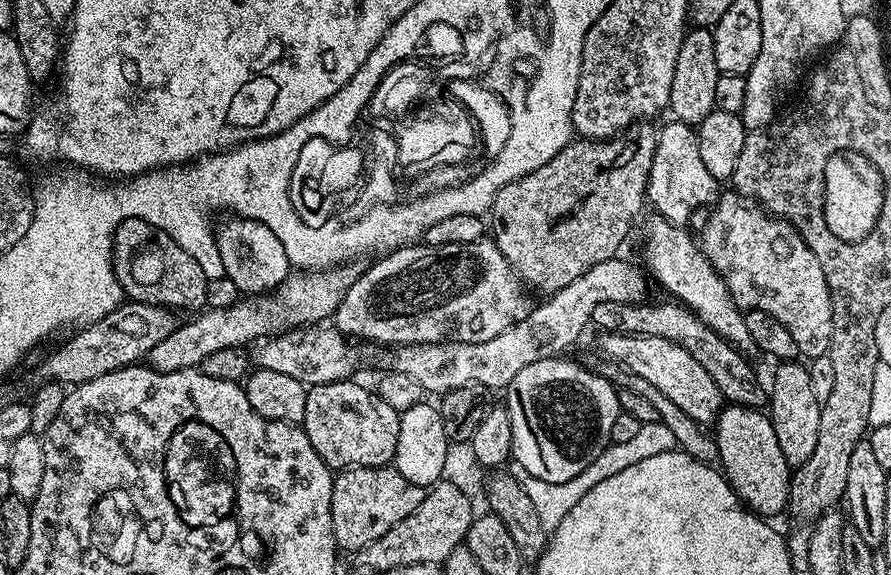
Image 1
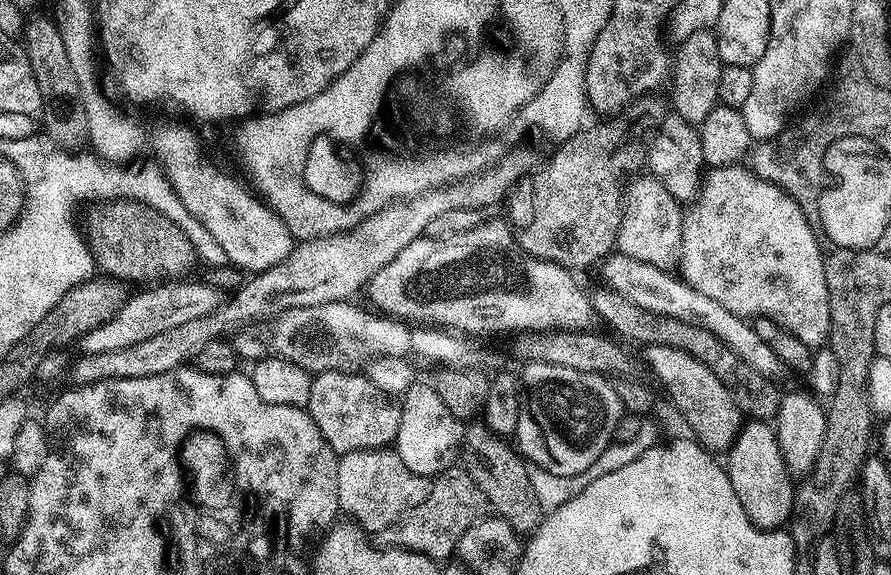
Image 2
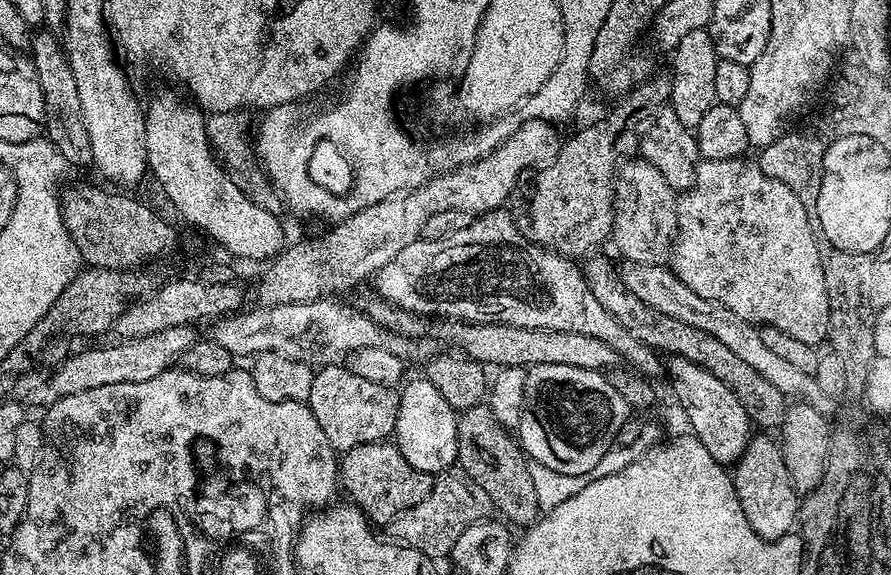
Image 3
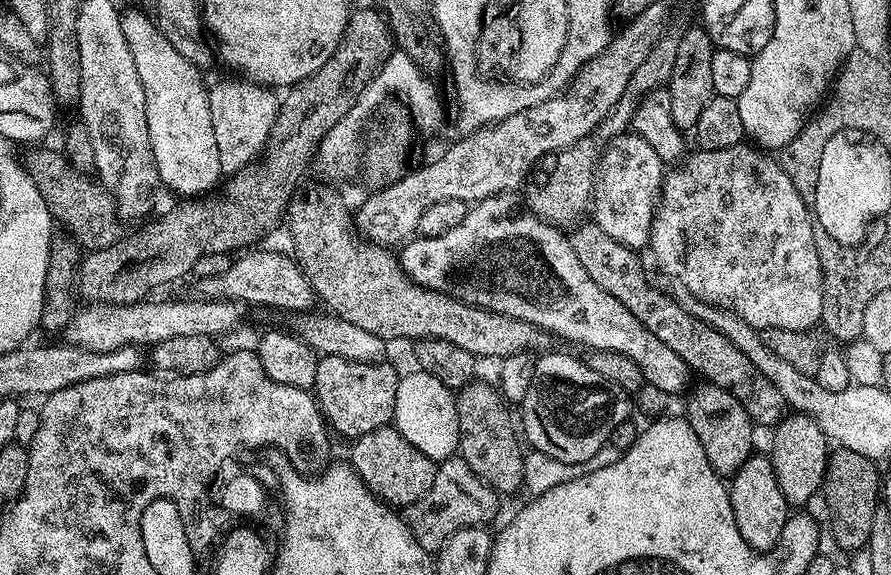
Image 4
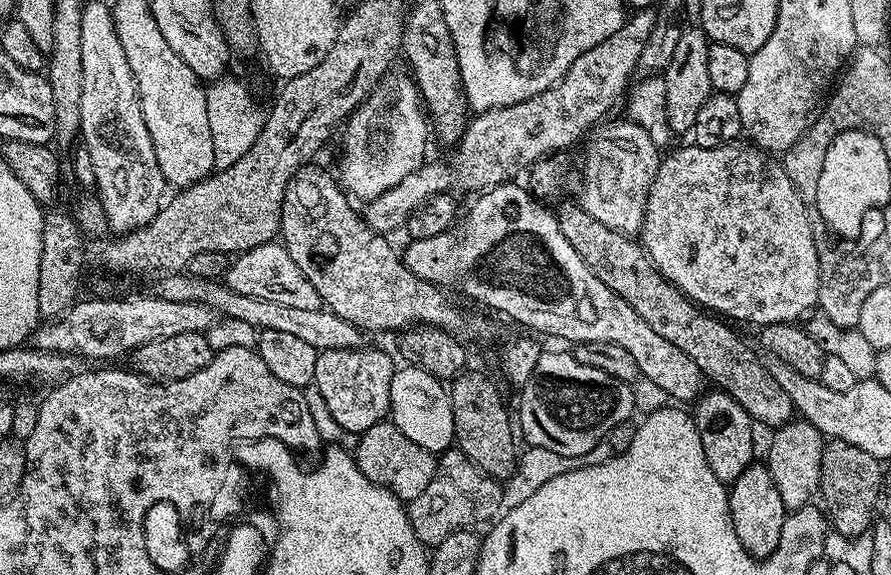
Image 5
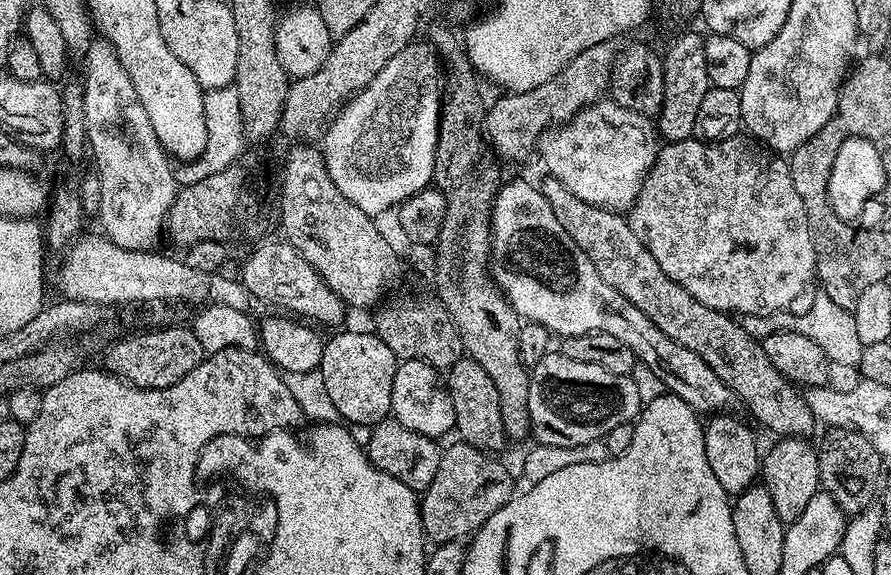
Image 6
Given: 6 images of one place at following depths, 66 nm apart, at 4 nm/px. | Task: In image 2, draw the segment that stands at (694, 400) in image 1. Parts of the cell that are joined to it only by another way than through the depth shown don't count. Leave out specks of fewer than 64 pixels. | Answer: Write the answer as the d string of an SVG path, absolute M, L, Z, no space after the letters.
M647 345L643 349L644 360L652 367L656 380L672 395L672 404L684 415L686 423L692 427L691 435L696 443L701 444L713 454L727 453L739 431L742 414L726 386L690 354L674 350L674 346Z

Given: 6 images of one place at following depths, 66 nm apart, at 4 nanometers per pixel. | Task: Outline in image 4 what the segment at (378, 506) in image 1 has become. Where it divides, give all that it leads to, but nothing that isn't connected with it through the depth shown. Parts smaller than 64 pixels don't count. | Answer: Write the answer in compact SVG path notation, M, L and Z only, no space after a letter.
M395 426L370 430L370 434L355 437L350 463L360 476L360 481L372 491L372 495L389 506L407 506L430 490L434 482L437 461L426 458L420 450L414 450Z

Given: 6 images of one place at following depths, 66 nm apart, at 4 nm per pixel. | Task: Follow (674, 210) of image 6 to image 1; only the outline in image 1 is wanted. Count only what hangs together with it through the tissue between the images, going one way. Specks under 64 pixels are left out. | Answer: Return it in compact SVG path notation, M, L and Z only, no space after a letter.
M728 190L723 196L724 193L707 213L708 221L700 236L698 232L704 257L716 267L718 274L726 282L737 308L765 312L778 318L778 322L782 322L782 326L790 330L794 342L798 342L801 357L811 361L819 356L826 356L832 341L832 303L826 274L822 274L822 266L818 266L816 252L806 246L801 229L794 227L789 220L769 215L759 204L749 203L735 190Z

